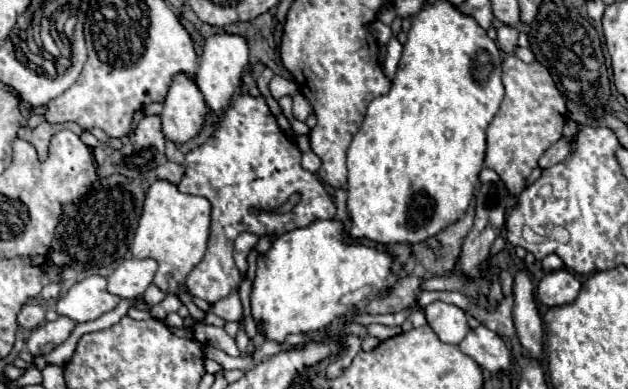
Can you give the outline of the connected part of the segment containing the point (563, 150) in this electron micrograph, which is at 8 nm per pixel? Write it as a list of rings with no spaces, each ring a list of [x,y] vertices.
[[[565,137],[559,139],[559,141],[539,159],[539,167],[541,167],[541,169],[547,169],[547,167],[551,167],[551,165],[563,161],[563,159],[569,155],[569,149],[571,149],[569,139],[565,139]]]

